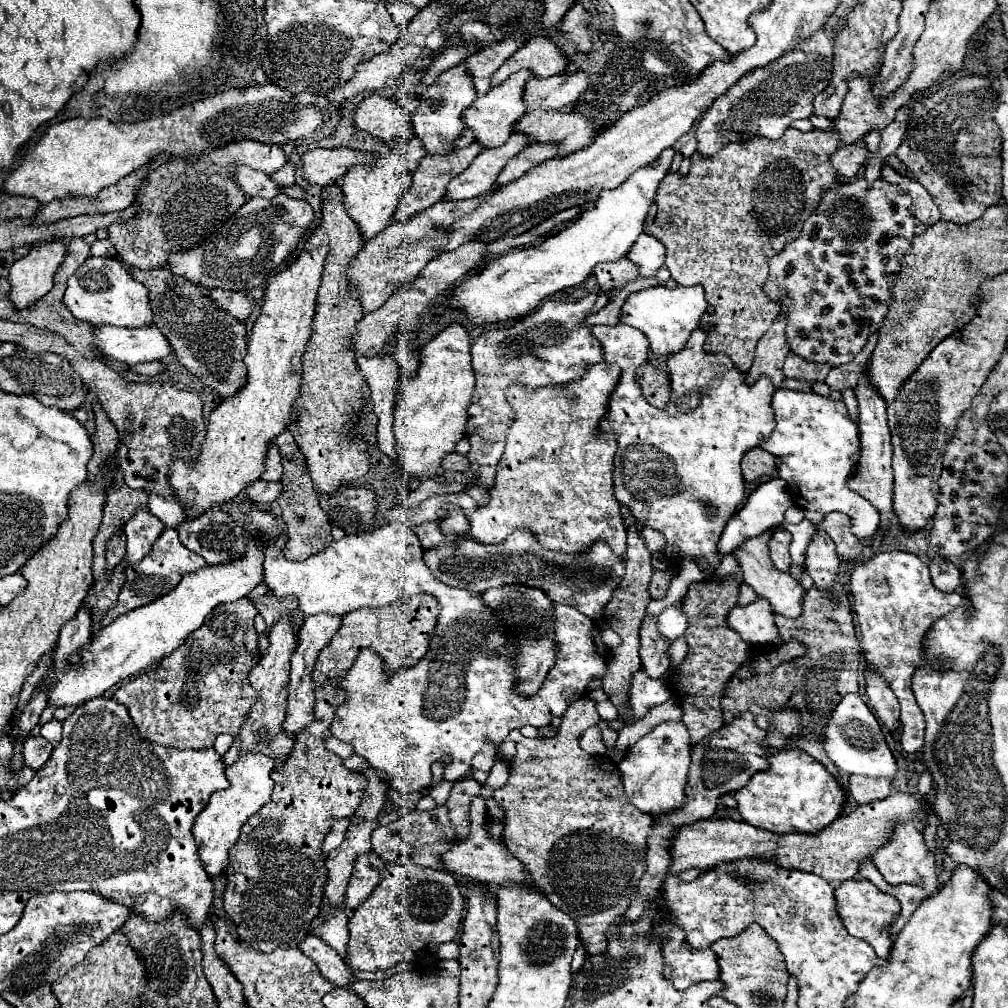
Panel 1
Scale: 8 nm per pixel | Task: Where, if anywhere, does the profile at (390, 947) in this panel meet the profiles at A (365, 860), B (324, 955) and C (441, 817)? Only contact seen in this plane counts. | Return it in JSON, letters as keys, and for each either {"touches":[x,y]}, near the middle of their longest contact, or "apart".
{"A":{"touches":[373,888]},"B":{"touches":[346,964]},"C":{"touches":[414,864]}}

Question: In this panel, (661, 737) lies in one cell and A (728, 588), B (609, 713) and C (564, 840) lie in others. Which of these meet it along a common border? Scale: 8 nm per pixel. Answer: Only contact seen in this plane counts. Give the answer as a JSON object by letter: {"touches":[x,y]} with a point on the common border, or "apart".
{"A":{"touches":[687,731]},"B":"apart","C":{"touches":[627,794]}}

